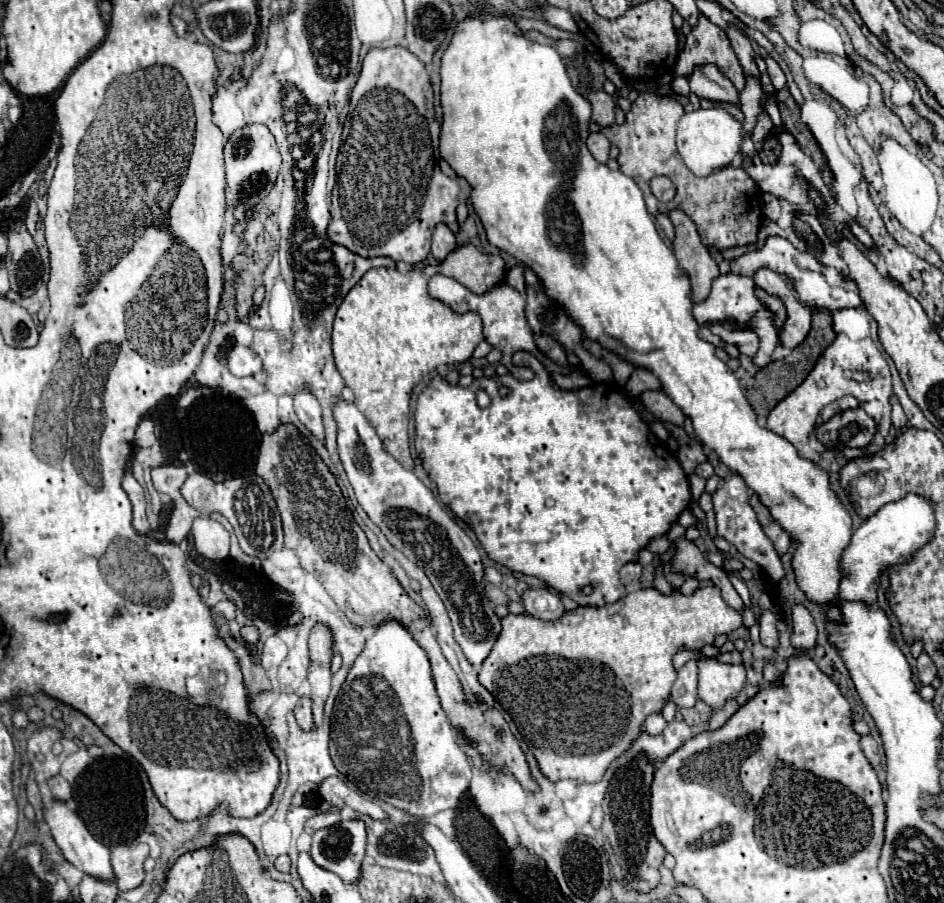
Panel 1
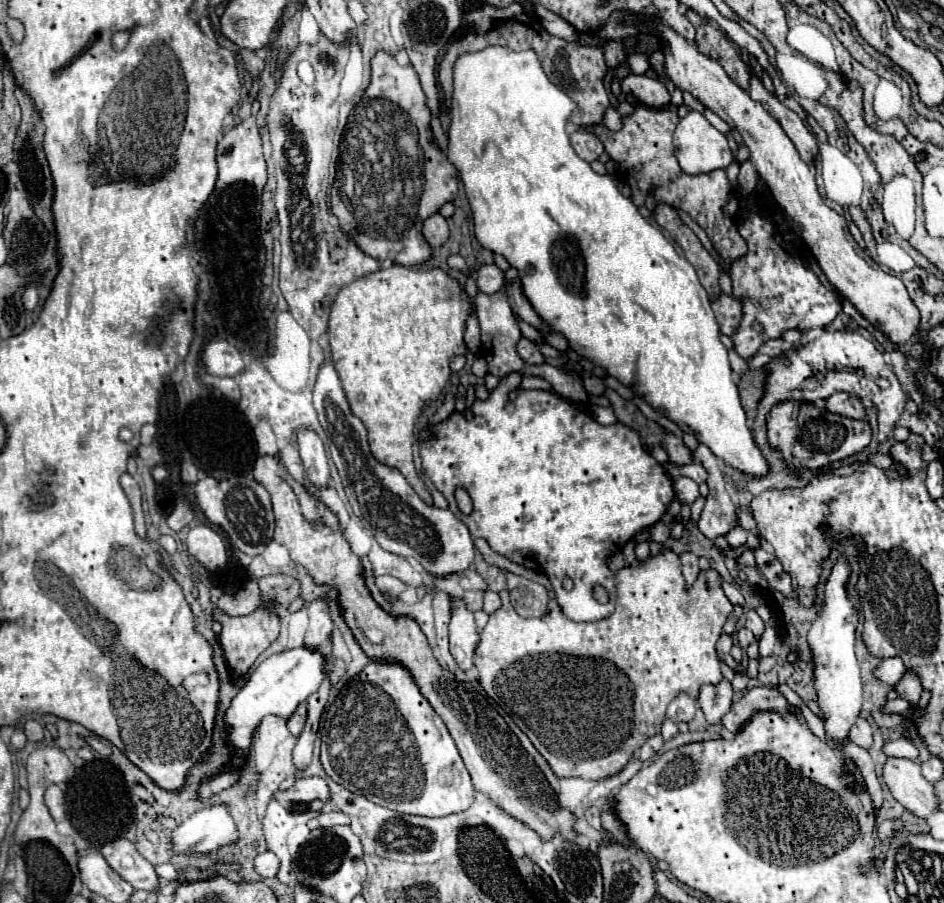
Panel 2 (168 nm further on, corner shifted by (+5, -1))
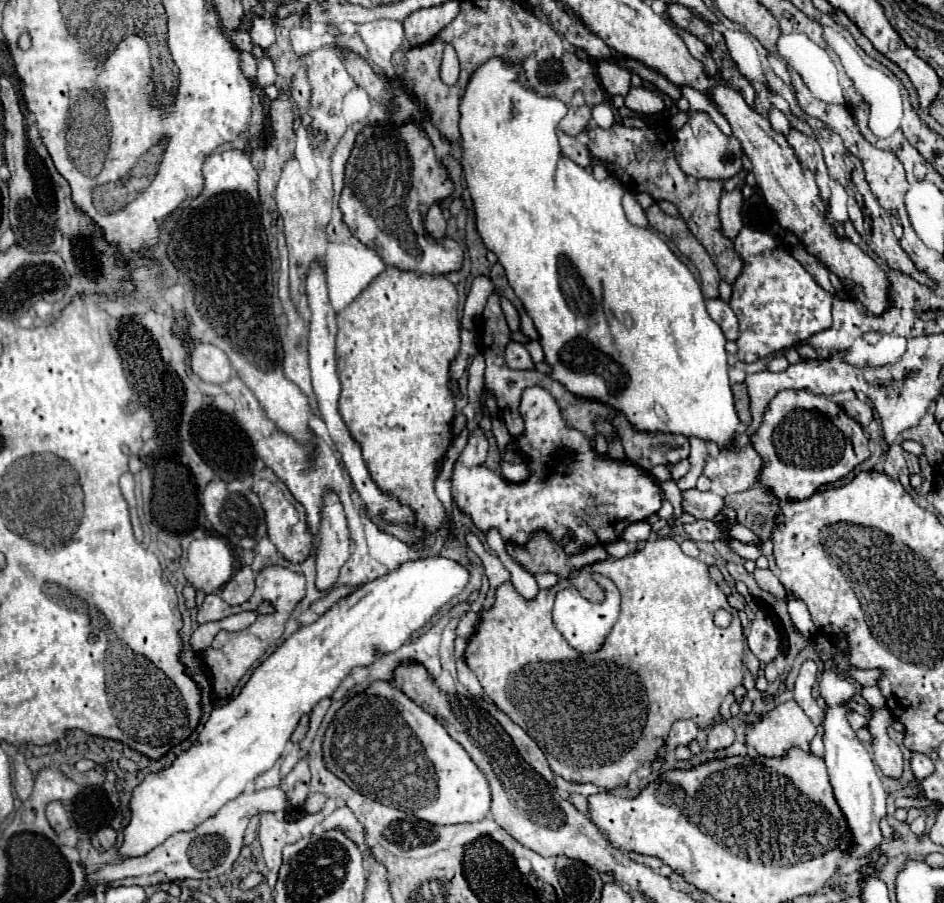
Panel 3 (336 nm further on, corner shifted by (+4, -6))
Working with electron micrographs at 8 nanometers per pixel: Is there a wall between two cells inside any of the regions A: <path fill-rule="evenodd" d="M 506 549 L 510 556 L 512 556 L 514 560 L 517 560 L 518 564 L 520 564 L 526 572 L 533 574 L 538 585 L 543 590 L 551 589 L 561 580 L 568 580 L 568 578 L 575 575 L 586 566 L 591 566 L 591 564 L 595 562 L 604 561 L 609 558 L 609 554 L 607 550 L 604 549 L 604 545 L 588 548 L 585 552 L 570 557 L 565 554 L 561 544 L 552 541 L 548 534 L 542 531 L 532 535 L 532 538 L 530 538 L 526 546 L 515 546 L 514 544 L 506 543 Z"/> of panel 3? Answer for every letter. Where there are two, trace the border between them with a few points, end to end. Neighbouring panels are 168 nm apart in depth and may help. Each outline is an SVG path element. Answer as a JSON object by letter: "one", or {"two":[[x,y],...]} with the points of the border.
{"A":{"two":[[533,574],[549,571],[559,580]]}}

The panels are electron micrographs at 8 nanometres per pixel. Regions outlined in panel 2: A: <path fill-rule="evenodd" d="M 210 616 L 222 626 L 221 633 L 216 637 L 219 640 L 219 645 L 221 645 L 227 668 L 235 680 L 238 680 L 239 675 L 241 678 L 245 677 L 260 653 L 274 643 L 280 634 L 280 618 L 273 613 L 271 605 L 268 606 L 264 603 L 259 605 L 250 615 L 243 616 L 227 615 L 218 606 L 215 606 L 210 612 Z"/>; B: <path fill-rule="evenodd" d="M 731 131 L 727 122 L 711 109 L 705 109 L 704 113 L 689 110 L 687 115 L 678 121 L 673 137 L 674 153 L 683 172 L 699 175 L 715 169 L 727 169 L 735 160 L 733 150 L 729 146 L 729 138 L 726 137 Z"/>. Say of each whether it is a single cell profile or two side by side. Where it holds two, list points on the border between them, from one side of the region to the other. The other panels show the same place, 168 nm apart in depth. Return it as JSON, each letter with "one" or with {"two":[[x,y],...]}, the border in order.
{"A":"one","B":{"two":[[703,113],[718,130],[725,134]]}}

